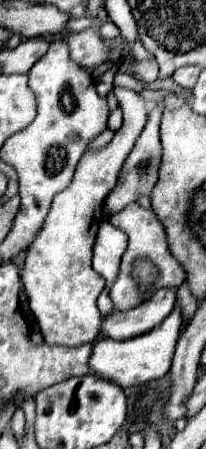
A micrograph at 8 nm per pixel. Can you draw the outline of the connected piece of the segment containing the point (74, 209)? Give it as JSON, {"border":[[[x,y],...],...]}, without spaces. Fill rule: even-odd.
{"border":[[[114,87],[114,91],[118,105],[124,111],[120,131],[116,131],[114,139],[102,149],[86,151],[82,155],[72,183],[54,197],[44,227],[26,251],[22,283],[28,293],[28,305],[48,345],[78,347],[94,341],[100,333],[102,315],[96,307],[96,299],[102,293],[102,275],[92,269],[92,245],[96,241],[98,225],[104,219],[104,197],[114,189],[118,173],[144,129],[148,115],[148,103],[140,93],[124,87]]]}

